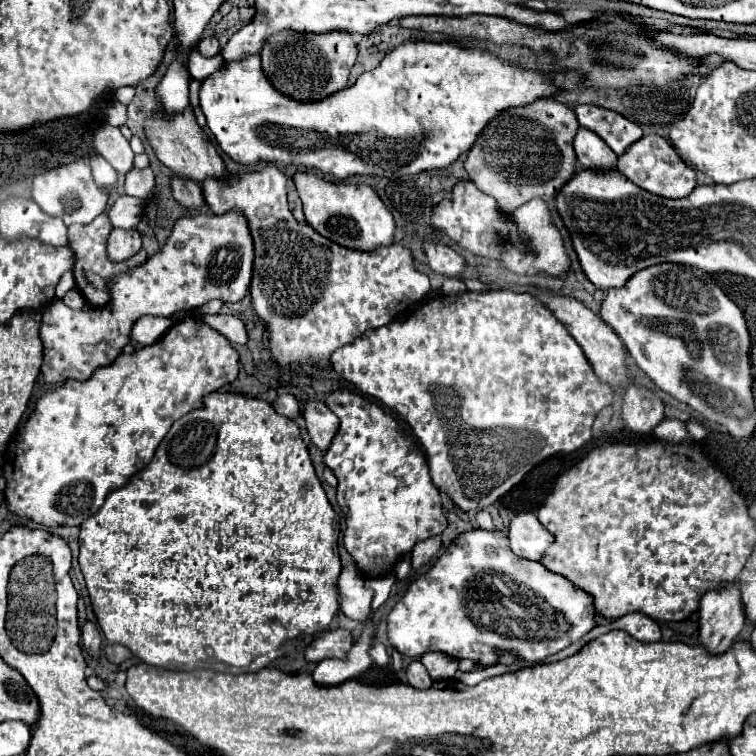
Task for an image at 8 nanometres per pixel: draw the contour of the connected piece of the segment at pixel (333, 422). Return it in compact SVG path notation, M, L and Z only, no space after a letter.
M317 402L305 406L305 422L313 444L325 452L339 430L339 418L327 408L325 402Z

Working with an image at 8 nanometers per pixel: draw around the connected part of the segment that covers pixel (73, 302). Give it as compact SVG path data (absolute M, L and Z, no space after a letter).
M76 289L67 292L62 301L72 309L81 309L85 306L85 298L81 298L81 292Z

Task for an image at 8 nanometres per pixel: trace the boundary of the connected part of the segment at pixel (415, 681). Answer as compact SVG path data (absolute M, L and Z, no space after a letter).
M411 660L411 664L405 670L405 678L413 688L419 688L419 690L425 690L431 686L431 676L419 660Z

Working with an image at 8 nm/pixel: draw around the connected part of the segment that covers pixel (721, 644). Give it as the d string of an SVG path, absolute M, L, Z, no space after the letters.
M725 582L715 586L713 590L707 590L701 600L699 600L699 642L711 652L711 654L723 654L729 650L729 646L735 642L737 634L741 632L747 616L745 616L745 606L741 600L739 592L739 582Z

